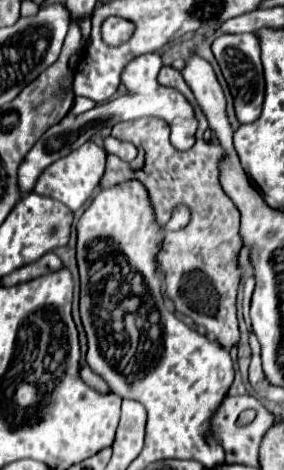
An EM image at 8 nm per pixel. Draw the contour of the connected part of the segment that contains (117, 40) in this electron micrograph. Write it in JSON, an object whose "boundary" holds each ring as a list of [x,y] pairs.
{"boundary":[[[111,16],[106,19],[106,35],[102,35],[102,39],[109,46],[119,46],[130,39],[130,33],[134,33],[134,30],[135,26],[131,21]]]}

